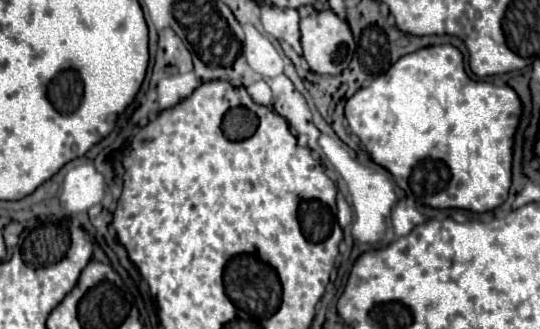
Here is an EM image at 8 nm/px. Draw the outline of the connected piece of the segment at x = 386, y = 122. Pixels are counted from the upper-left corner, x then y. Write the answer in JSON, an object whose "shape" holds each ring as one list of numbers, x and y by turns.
{"shape":[[433,45,433,47,425,47,425,49,419,49,415,53,401,57,387,73,379,75,369,87,359,89,345,105,345,119,351,127,351,131,359,137,359,141,365,147,365,151,369,153,369,157,393,175,395,183,401,187,401,191,405,193,407,199,413,199,419,205,429,205,429,207,437,207,437,209,467,209,467,211,475,211,475,213,491,211,507,199,509,185,511,185,511,155,513,155,511,145,513,145,513,133,517,129,519,113,521,113,521,103,519,103,517,93,507,85,497,87,493,83,469,79,463,69,463,55,453,45]]}

